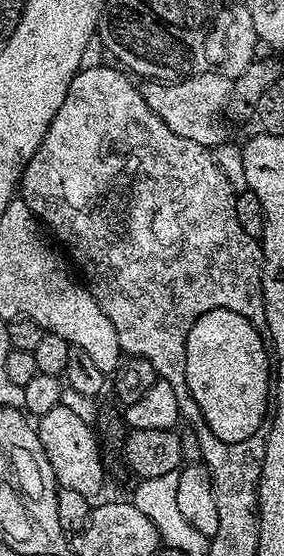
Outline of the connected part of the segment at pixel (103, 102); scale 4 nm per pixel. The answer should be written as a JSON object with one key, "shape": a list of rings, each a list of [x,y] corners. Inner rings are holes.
{"shape":[[[101,66],[99,68],[81,68],[66,90],[66,98],[62,98],[62,106],[58,106],[58,114],[50,122],[38,150],[25,166],[24,173],[20,175],[18,192],[36,215],[36,219],[53,237],[57,236],[68,247],[72,255],[71,263],[80,267],[79,275],[83,283],[91,292],[94,299],[102,306],[102,310],[110,322],[114,322],[114,330],[118,334],[121,353],[128,356],[141,356],[154,366],[159,379],[170,382],[174,394],[178,398],[181,417],[197,415],[195,400],[192,399],[190,380],[188,380],[188,359],[190,354],[190,335],[193,335],[196,323],[207,312],[216,312],[221,308],[224,312],[233,312],[241,316],[248,326],[262,326],[262,334],[267,333],[268,324],[253,324],[253,322],[266,322],[264,309],[264,249],[261,241],[246,234],[241,223],[235,217],[235,200],[237,193],[226,182],[226,174],[216,164],[215,155],[209,149],[203,148],[198,142],[190,142],[190,138],[182,138],[174,134],[150,106],[146,106],[146,98],[139,87],[132,85],[133,77],[119,67]]]}

